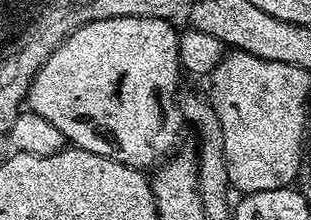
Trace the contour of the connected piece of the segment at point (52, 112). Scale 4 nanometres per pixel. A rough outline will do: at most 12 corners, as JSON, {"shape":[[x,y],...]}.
{"shape":[[169,19],[80,26],[40,66],[29,111],[139,170],[174,155]]}

